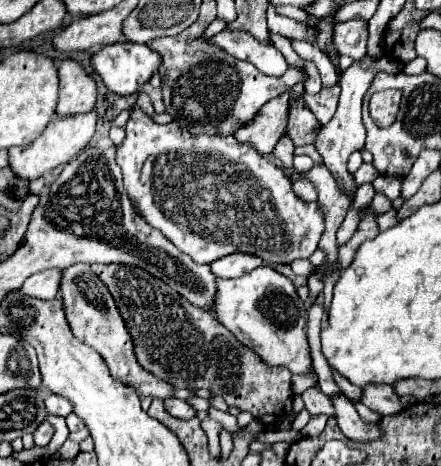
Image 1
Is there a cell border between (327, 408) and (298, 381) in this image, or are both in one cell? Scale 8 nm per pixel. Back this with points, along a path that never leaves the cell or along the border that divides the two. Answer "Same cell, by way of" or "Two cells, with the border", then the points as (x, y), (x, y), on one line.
Two cells, with the border (301, 396), (306, 390), (308, 390), (308, 388), (312, 388), (318, 385)

